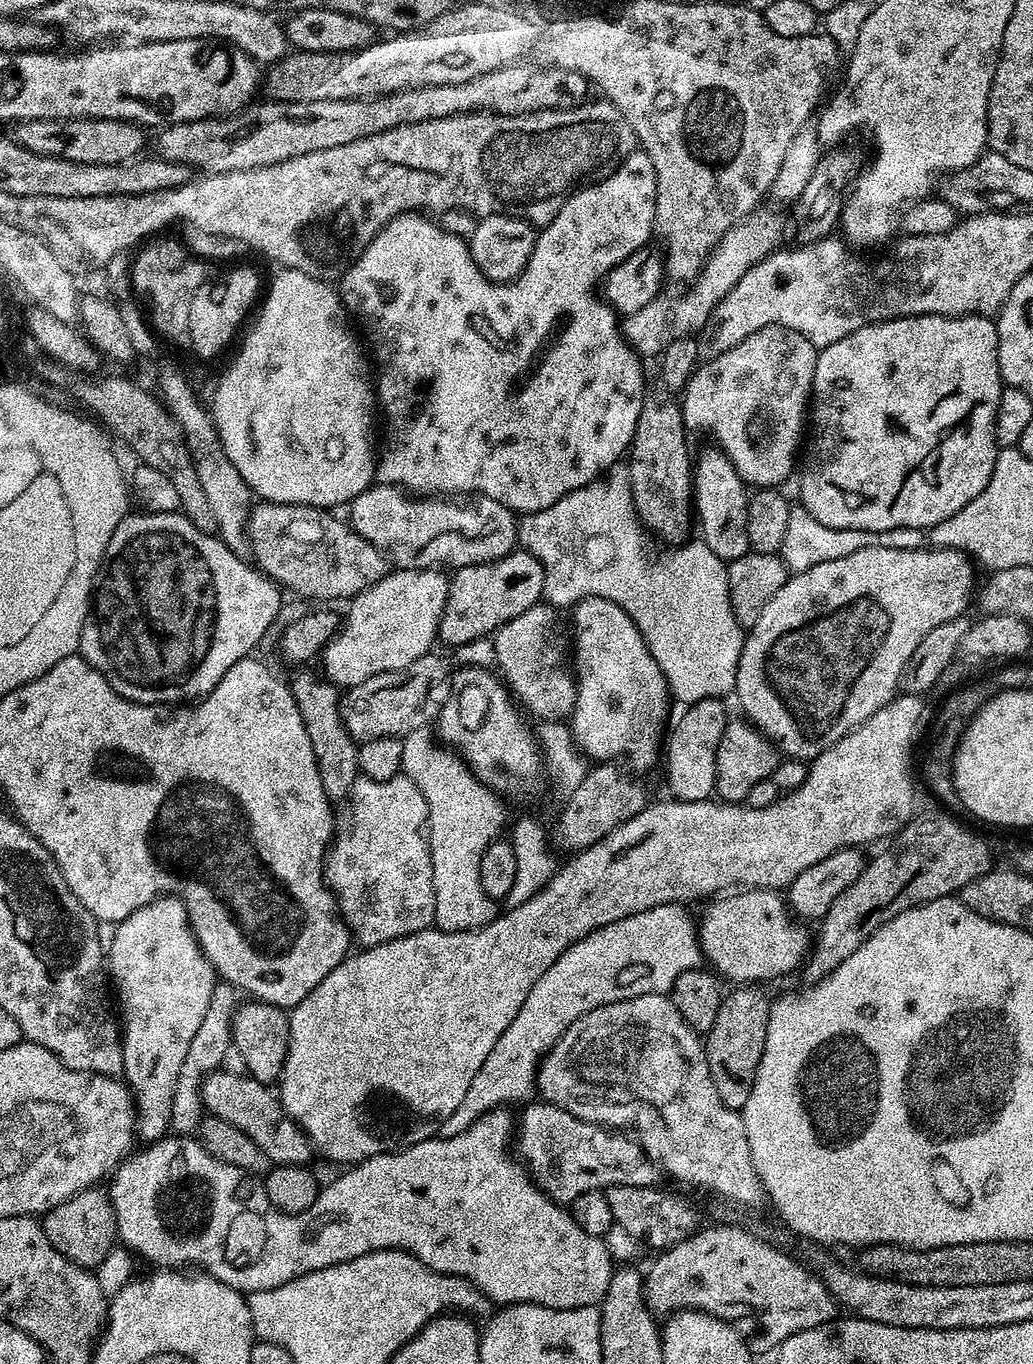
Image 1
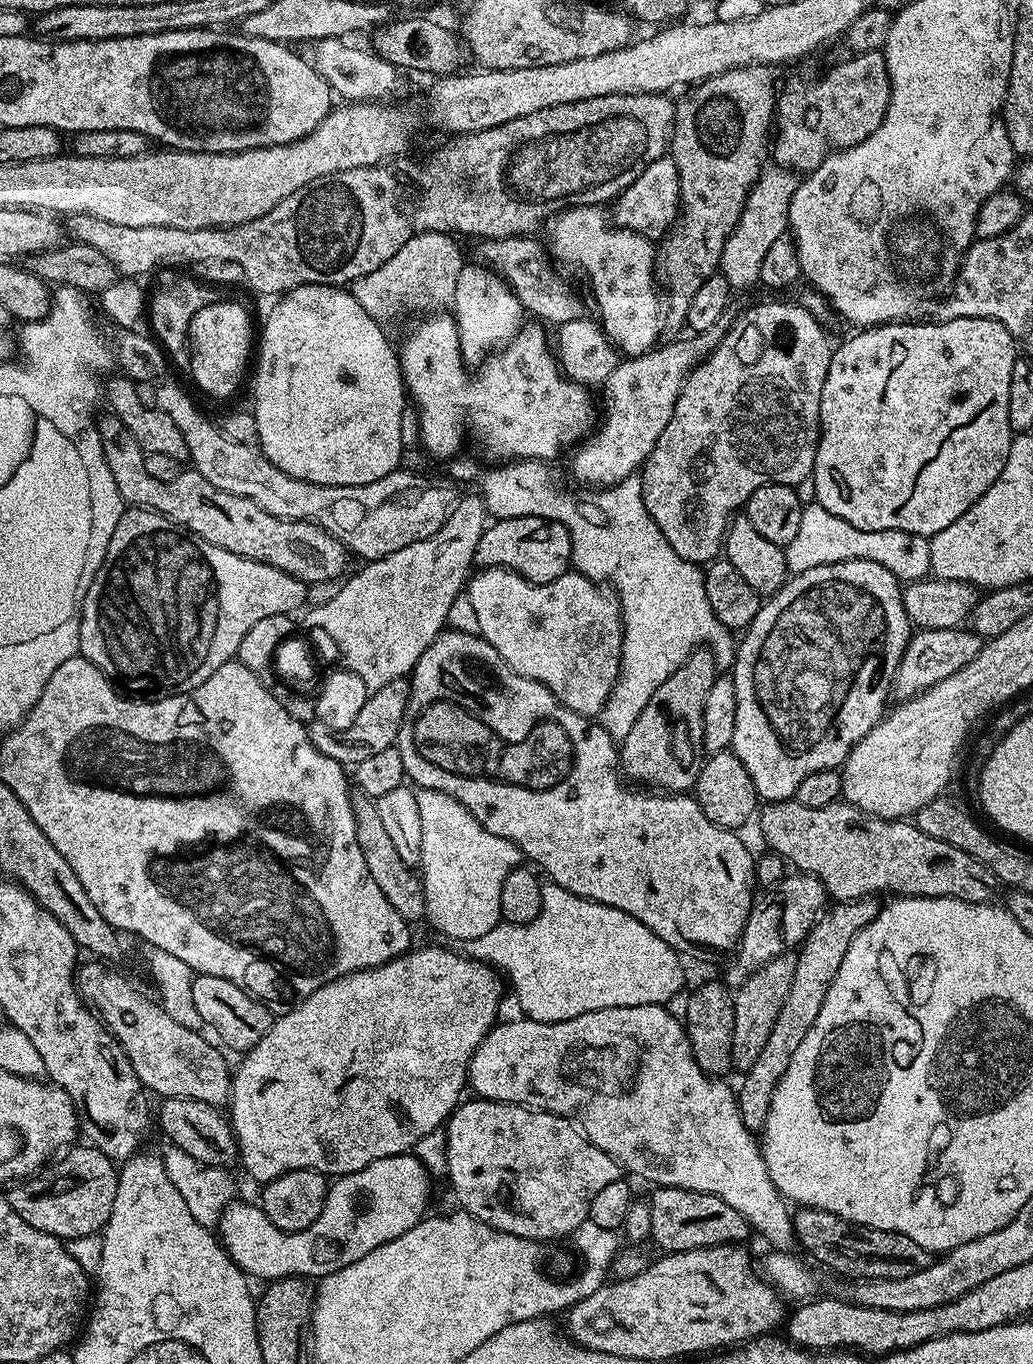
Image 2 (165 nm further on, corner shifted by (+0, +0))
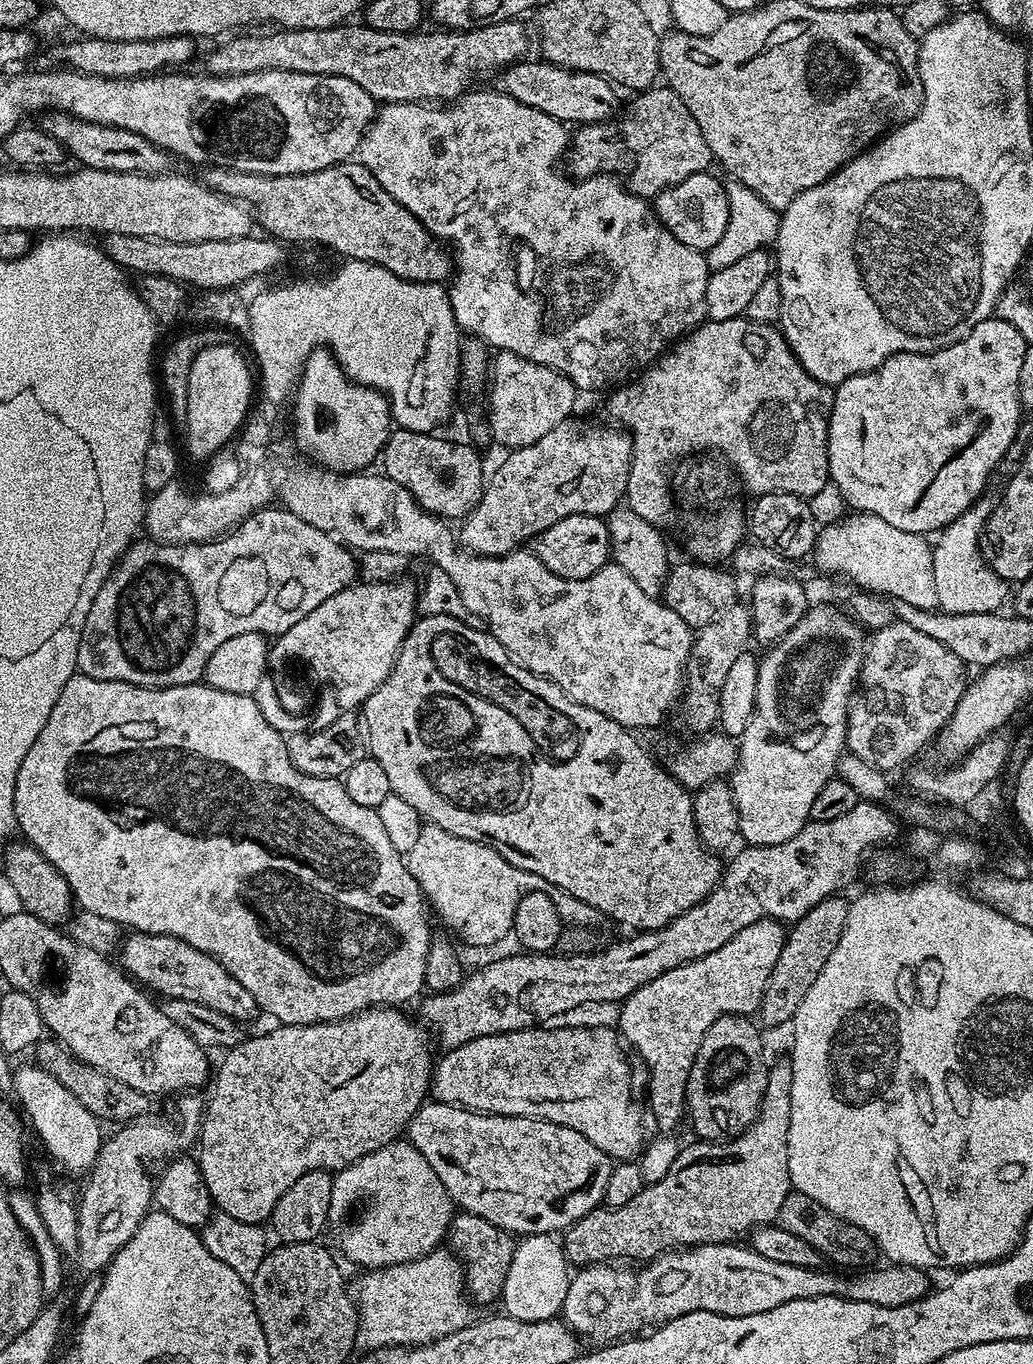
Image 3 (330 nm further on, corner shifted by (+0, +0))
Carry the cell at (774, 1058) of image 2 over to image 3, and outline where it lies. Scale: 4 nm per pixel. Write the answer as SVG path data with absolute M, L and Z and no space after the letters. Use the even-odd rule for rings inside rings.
M784 1058L768 1070L766 1094L762 1094L756 1120L746 1131L723 1142L700 1140L684 1144L674 1158L674 1166L666 1170L666 1178L644 1189L626 1206L601 1206L578 1218L563 1233L562 1243L569 1261L576 1266L589 1262L647 1262L661 1252L679 1250L694 1244L727 1244L747 1237L752 1229L773 1223L782 1210L786 1194L794 1191L788 1165L788 1135L790 1134L790 1090L792 1089L792 1062Z

